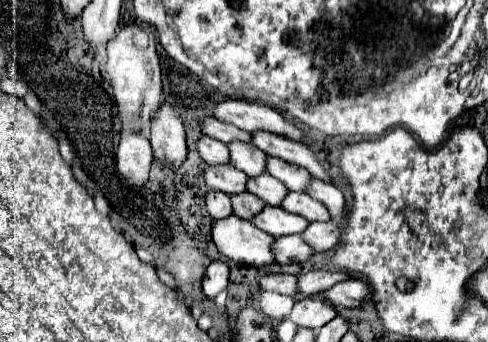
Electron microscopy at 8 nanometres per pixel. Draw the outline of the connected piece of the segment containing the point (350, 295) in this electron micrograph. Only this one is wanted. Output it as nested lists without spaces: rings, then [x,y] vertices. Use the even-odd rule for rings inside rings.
[[[344,280],[334,284],[332,288],[318,294],[320,298],[328,300],[332,306],[344,306],[344,308],[356,308],[364,298],[370,296],[370,288],[362,280]]]

